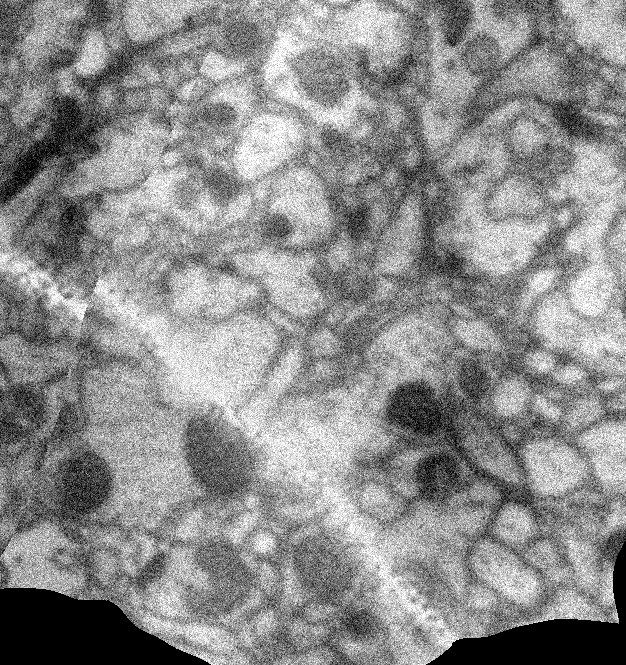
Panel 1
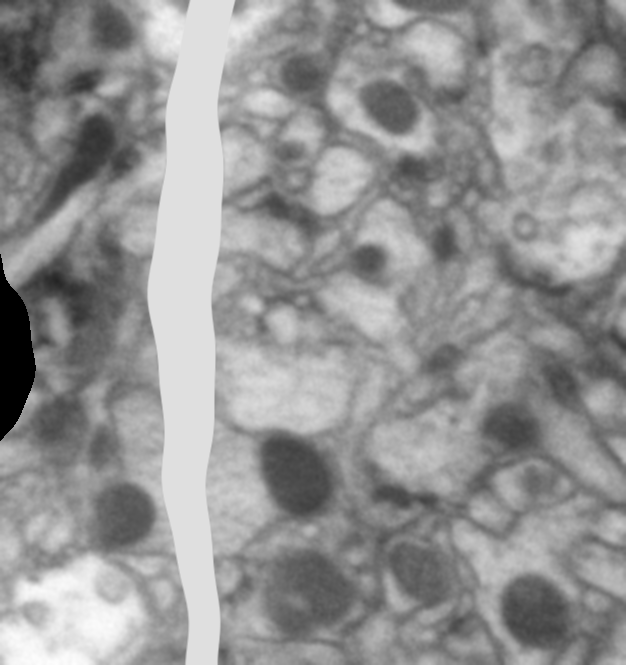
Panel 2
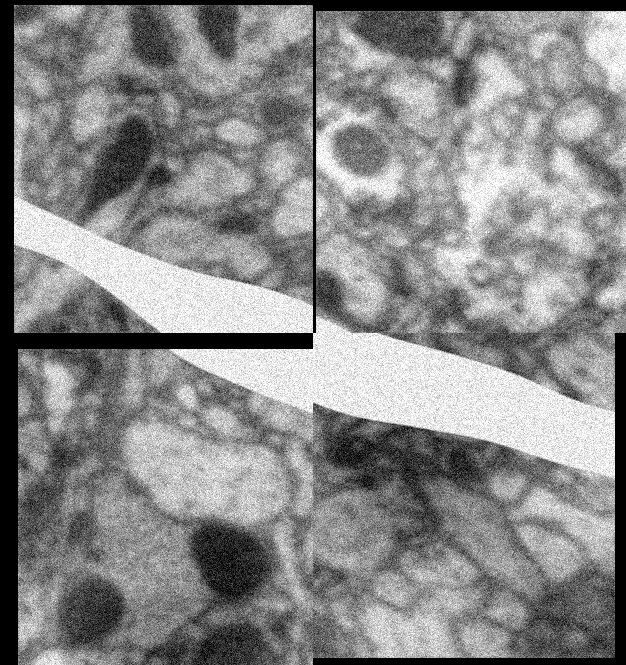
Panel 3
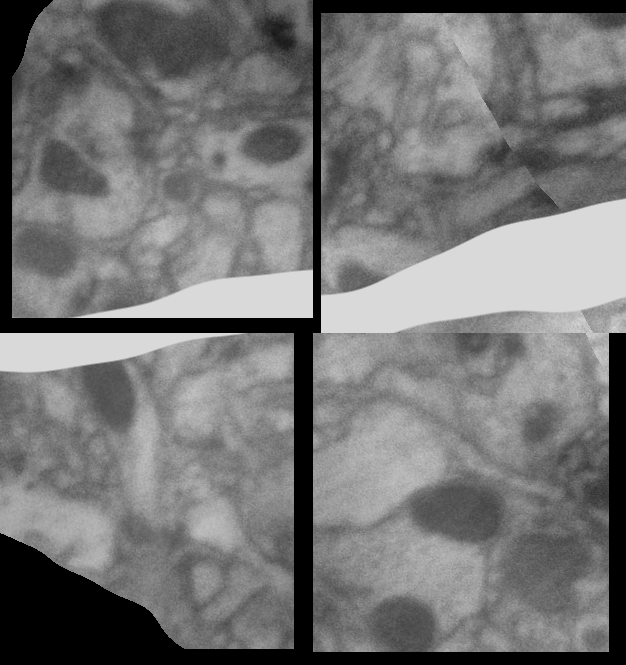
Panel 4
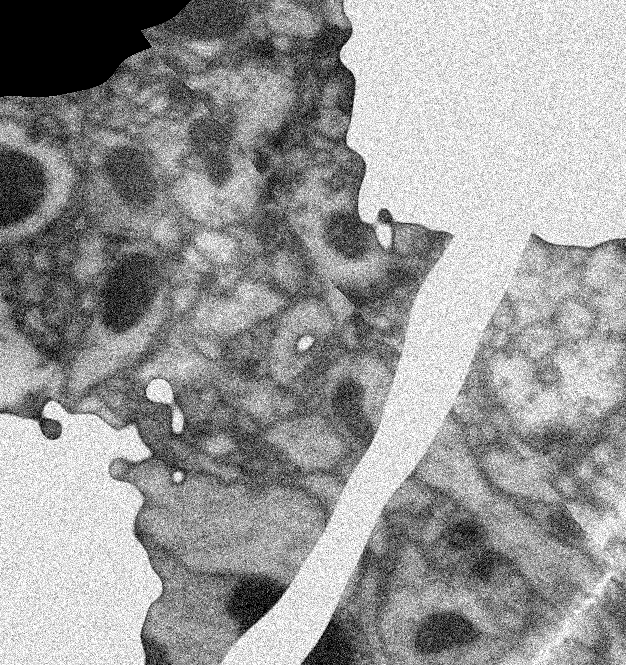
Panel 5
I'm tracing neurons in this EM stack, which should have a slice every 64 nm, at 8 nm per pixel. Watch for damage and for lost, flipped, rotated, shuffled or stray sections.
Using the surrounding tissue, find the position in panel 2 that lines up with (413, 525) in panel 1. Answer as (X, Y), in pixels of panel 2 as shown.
(524, 539)

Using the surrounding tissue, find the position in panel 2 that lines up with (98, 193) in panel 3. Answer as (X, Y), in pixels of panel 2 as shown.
(66, 180)

